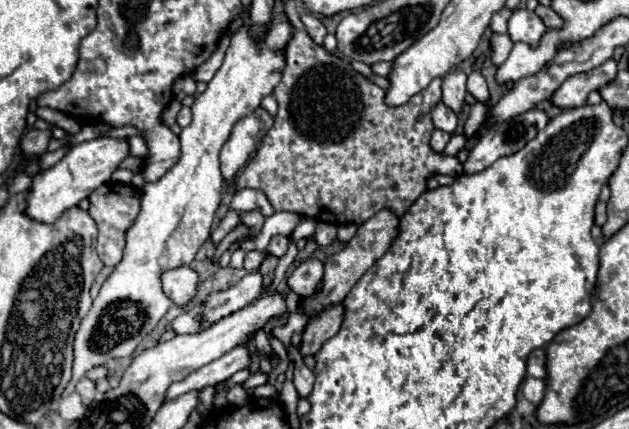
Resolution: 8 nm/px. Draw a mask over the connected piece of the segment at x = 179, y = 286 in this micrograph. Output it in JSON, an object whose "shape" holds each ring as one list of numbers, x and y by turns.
{"shape":[[188,266,172,268,162,274,162,288,166,296,170,296,172,302,178,306,190,302,190,298,196,294,196,286,198,286,198,274]]}

